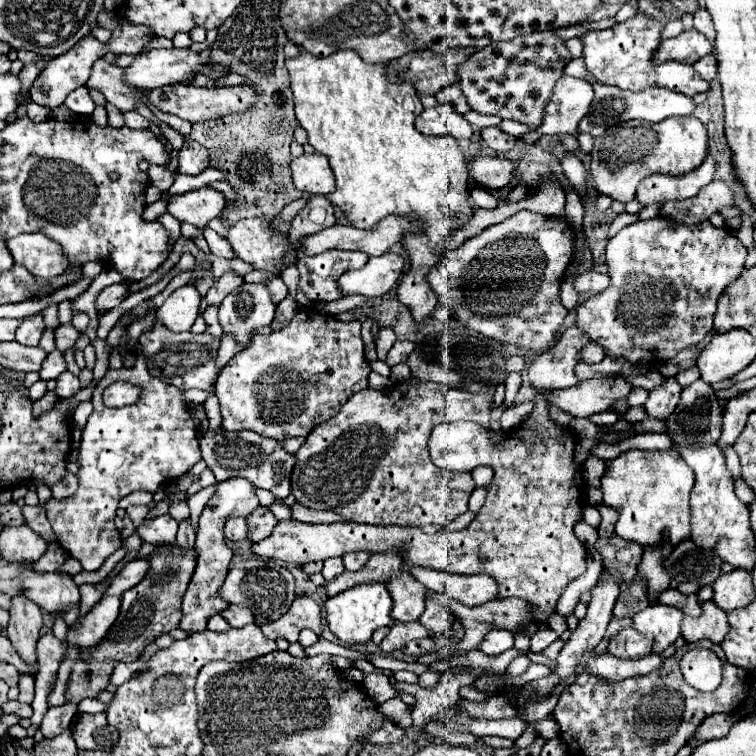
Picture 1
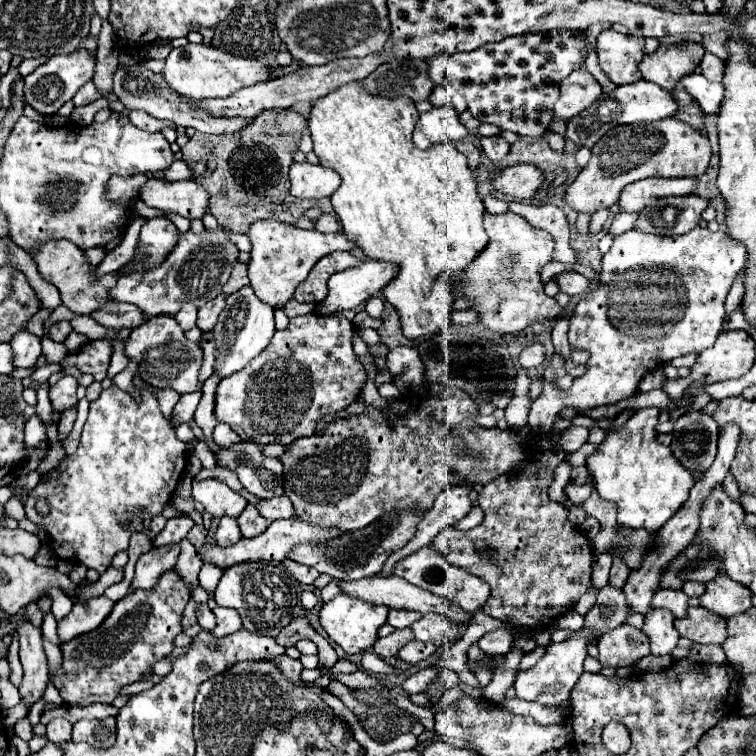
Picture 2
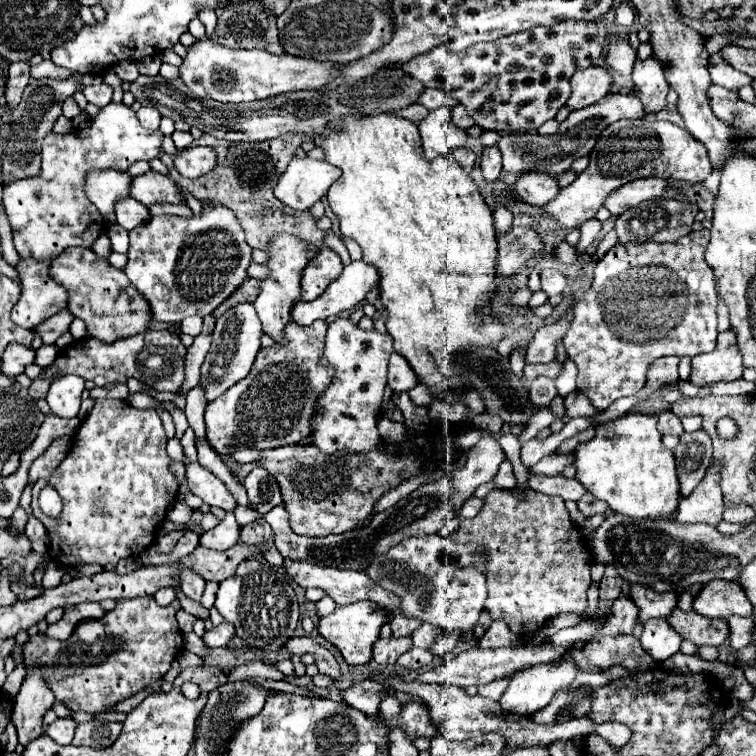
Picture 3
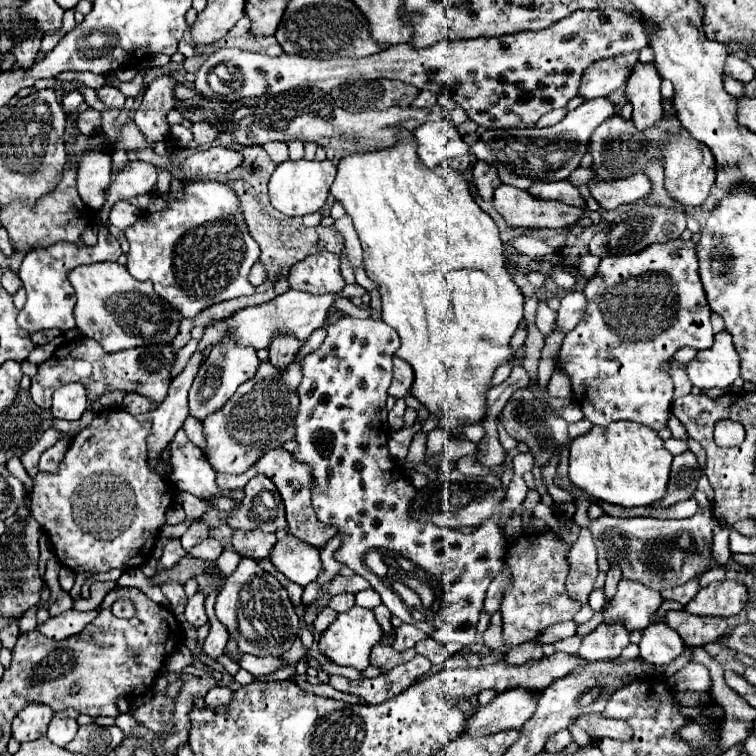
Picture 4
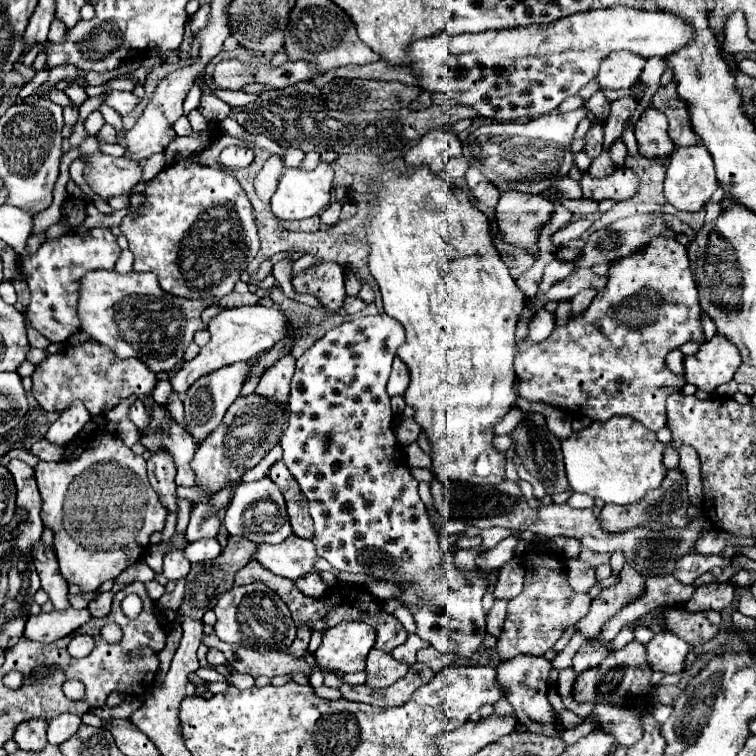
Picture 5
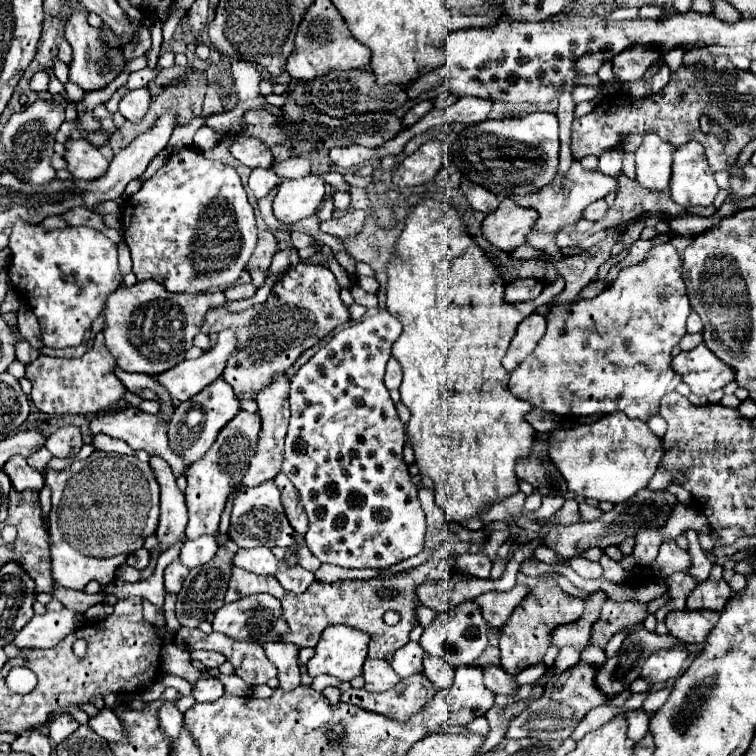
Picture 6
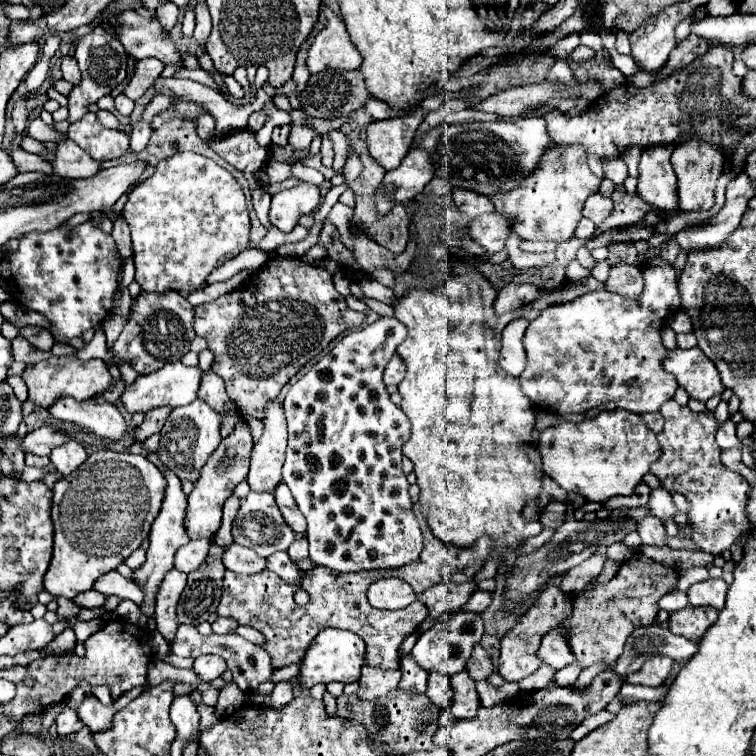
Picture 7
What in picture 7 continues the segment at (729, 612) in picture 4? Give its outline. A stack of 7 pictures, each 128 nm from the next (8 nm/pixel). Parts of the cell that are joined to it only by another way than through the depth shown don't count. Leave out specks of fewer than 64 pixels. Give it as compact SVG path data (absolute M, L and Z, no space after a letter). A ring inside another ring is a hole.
M710 578L690 586L688 600L692 606L712 606L716 610L722 610L726 602L726 590L728 590L728 584L722 578L716 578L716 580Z

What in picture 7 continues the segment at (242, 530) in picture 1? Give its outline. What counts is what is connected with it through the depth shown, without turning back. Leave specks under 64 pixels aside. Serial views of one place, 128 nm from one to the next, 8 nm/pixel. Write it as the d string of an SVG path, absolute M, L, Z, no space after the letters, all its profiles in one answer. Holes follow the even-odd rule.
M198 538L198 540L190 540L186 546L182 546L176 552L176 568L180 572L192 572L196 570L204 558L208 556L208 540L206 538Z

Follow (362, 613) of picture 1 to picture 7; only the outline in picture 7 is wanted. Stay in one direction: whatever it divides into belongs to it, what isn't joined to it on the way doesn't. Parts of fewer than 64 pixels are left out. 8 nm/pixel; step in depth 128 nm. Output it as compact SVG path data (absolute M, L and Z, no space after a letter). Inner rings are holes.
M326 628L322 630L316 640L310 644L298 672L300 686L312 688L314 684L330 684L330 682L358 682L360 678L360 668L364 664L364 642L360 636L348 632L348 630L336 630L336 628Z

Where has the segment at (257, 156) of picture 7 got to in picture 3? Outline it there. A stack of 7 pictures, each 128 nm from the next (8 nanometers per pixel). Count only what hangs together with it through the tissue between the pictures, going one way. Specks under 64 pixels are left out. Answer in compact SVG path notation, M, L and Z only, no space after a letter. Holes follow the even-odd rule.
M192 146L176 154L174 158L174 168L184 176L184 178L198 178L208 174L216 166L216 152L212 148L202 148L202 146Z

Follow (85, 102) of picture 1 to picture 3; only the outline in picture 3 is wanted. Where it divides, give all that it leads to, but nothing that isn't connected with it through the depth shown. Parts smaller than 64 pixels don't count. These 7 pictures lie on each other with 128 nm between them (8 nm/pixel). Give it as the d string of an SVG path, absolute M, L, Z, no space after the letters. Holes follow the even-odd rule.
M124 60L113 67L117 76L123 82L133 82L139 76L139 71L134 60ZM98 84L98 86L84 86L84 96L88 102L96 104L98 108L106 106L112 100L112 88L108 84Z

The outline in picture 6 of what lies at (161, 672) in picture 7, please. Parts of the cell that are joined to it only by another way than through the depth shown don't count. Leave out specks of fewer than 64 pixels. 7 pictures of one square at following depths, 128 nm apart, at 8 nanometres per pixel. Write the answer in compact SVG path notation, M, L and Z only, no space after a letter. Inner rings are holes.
M202 670L200 680L192 682L192 696L196 698L196 702L212 702L218 700L222 694L224 694L224 686L206 670Z

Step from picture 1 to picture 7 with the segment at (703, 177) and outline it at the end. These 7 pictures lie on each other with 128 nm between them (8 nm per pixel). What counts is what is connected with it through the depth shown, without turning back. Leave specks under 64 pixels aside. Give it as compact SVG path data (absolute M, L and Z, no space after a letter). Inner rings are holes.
M552 144L552 148L548 148L548 152L540 158L540 166L528 172L528 176L524 176L510 192L498 192L490 200L496 212L514 218L512 232L522 240L564 242L574 236L574 230L582 220L584 202L590 194L598 192L598 186L600 178L588 170L584 150L576 146Z

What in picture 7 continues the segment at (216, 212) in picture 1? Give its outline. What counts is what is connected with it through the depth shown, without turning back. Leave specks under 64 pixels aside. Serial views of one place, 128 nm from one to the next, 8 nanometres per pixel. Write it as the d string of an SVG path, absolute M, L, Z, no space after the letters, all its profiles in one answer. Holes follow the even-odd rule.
M66 138L56 148L52 170L62 178L90 178L100 170L100 162L92 160L78 144Z

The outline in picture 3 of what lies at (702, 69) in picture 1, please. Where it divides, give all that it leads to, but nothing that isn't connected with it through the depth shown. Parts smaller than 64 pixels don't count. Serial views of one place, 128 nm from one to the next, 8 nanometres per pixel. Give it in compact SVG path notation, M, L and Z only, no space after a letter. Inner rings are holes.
M714 52L712 58L710 58L710 76L712 76L712 82L718 84L718 86L724 86L728 90L738 90L746 84L752 82L750 76L742 74L742 72L736 72L722 56L720 52Z

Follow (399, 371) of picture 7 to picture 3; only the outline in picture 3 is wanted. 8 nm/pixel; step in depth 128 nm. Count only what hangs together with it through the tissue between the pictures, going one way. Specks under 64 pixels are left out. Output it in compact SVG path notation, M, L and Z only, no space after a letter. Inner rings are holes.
M394 352L390 356L390 368L388 368L388 386L394 392L408 392L410 388L414 388L418 384L416 372L410 368L408 360L404 356L400 356L398 352Z

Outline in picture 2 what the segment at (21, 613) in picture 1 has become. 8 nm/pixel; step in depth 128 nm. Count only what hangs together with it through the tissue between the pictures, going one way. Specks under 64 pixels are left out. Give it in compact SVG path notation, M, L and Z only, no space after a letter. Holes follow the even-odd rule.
M30 622L20 626L18 636L20 636L20 662L24 666L24 678L18 690L22 702L28 704L28 708L32 708L32 704L44 696L44 690L48 686L46 654L42 648L42 634Z

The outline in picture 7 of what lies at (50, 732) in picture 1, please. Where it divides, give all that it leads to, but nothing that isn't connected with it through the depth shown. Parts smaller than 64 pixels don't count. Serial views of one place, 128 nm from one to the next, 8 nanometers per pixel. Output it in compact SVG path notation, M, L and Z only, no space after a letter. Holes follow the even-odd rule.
M64 706L62 712L56 718L56 726L58 726L58 734L60 736L66 736L66 734L74 734L74 732L82 730L84 722L78 718L78 714L76 714L74 708Z

